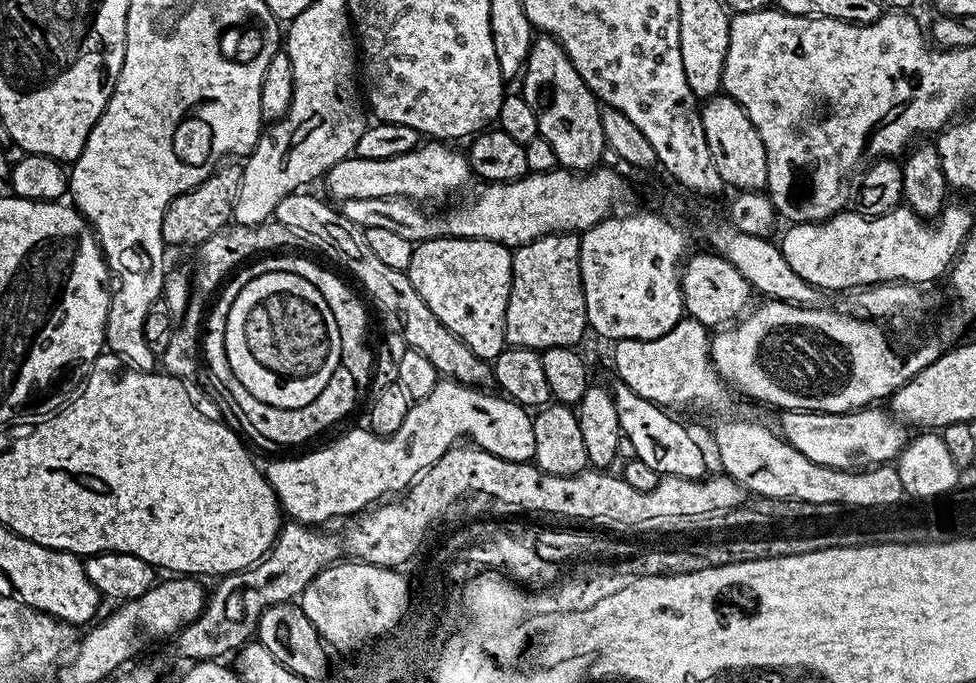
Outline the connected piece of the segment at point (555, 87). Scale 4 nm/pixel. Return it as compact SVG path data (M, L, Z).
M547 34L533 39L528 61L524 63L523 80L522 94L538 118L539 135L546 138L554 150L557 165L569 172L593 171L601 163L600 155L606 152L600 121L602 105L586 82L582 82L578 70L574 70L559 40Z

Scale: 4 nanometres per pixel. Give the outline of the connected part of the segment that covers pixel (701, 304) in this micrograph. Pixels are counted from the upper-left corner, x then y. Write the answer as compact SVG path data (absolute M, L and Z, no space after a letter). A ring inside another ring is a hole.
M711 250L703 251L697 256L689 255L683 261L680 289L684 295L685 313L691 319L702 322L705 328L716 330L721 326L731 325L749 307L748 296L753 295L753 290L746 278L742 278L742 274L738 274L738 270L730 266L730 262L726 262L726 258Z

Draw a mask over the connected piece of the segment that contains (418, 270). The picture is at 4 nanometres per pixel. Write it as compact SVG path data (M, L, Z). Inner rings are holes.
M441 236L439 240L421 240L412 249L407 270L414 290L434 310L434 314L455 334L478 358L493 361L502 354L506 346L506 306L512 285L512 252L509 245L493 240L463 240L460 236Z

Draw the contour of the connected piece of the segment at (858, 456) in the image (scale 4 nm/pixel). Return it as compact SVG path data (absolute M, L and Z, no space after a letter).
M880 406L838 414L784 410L779 416L778 431L784 441L806 458L810 458L810 462L827 468L867 470L873 466L891 465L910 439L910 432L904 421L896 419L891 411L884 409L883 412Z

